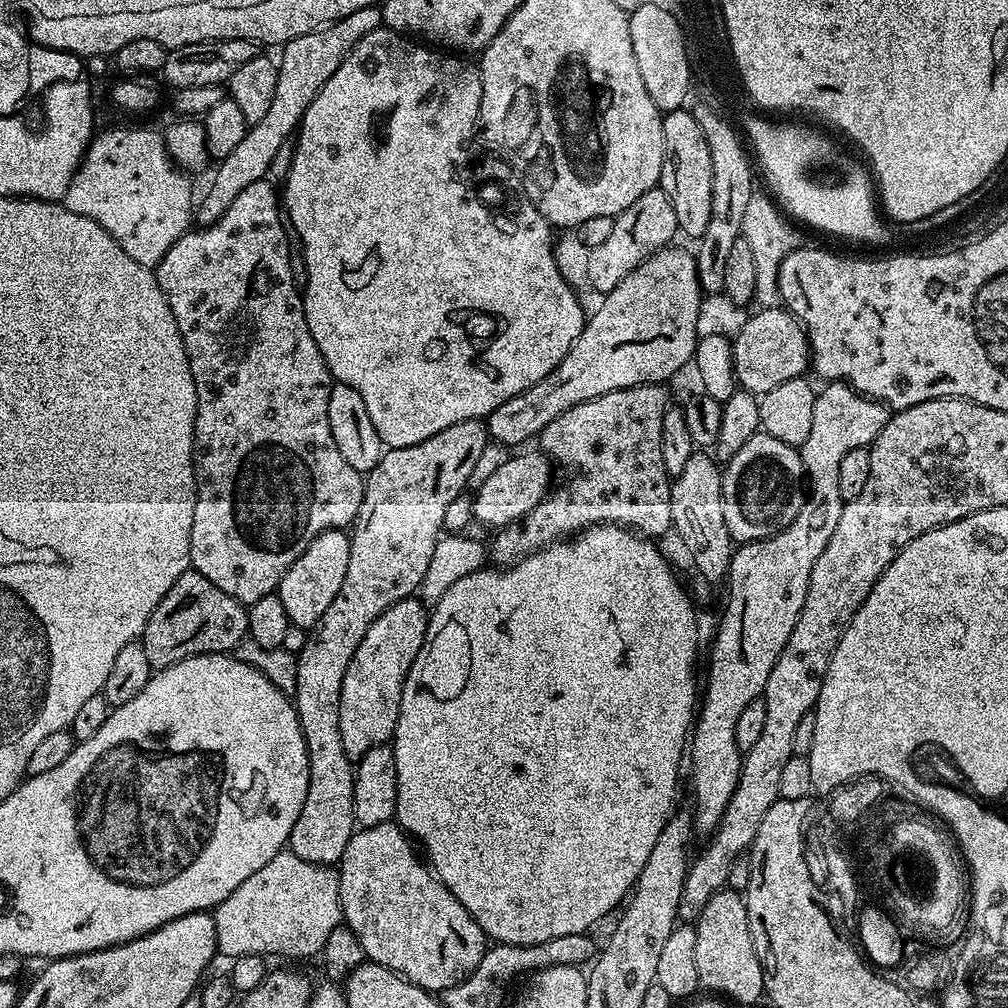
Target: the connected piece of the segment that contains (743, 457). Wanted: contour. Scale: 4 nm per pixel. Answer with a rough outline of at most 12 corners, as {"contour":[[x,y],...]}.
{"contour":[[763,430],[723,465],[733,541],[790,526],[805,499],[799,451]]}

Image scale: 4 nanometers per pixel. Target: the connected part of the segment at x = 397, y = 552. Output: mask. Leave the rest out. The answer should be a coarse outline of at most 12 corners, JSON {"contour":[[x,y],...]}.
{"contour":[[458,422],[367,473],[350,566],[296,657],[308,789],[287,847],[357,827],[338,706],[374,618],[426,578],[490,437]]}

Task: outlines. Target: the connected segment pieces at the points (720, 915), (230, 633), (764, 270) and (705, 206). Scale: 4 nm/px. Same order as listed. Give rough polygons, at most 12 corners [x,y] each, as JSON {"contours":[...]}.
{"contours":[[[715,892],[694,921],[700,988],[752,1004],[764,968],[744,896]],[[195,570],[154,606],[142,643],[154,670],[228,654],[248,609]],[[753,191],[740,234],[754,253],[755,303],[782,304],[778,270],[801,240],[771,195]],[[691,111],[663,113],[658,185],[676,227],[710,222],[710,150]]]}

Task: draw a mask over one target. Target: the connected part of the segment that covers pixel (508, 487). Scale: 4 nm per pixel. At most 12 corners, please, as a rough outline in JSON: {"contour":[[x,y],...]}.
{"contour":[[536,450],[502,461],[472,496],[475,523],[499,530],[548,495]]}

